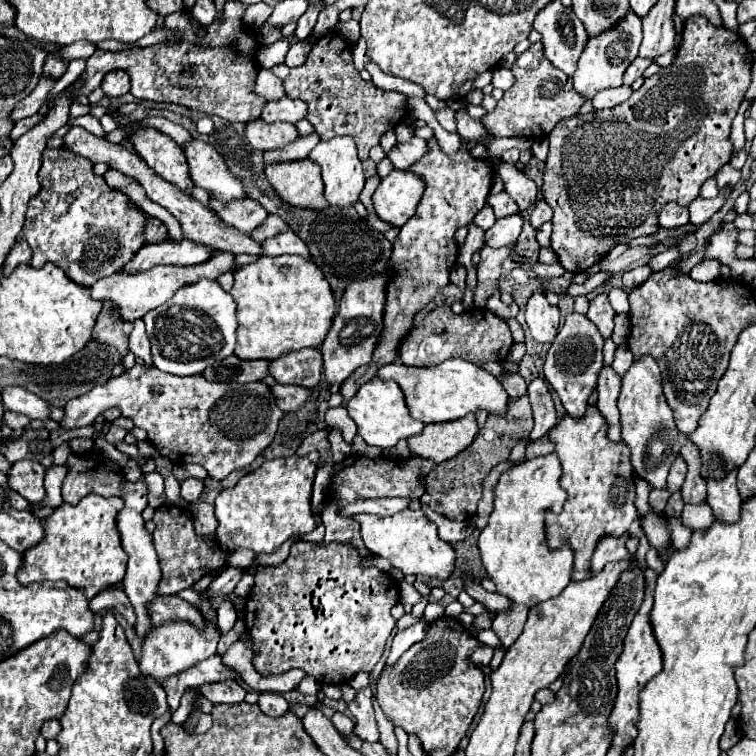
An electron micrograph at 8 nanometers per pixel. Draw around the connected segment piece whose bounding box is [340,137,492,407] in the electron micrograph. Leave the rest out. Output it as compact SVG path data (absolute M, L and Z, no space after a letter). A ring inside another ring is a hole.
M432 137L428 139L428 153L412 167L408 167L408 171L424 179L426 183L424 195L418 203L416 215L400 229L394 241L394 253L390 261L392 269L384 303L384 329L374 347L372 361L366 367L358 367L342 383L340 387L340 393L344 397L342 407L354 397L354 393L362 383L370 381L378 373L380 367L398 359L398 343L404 337L404 333L408 333L408 329L412 327L414 313L422 309L428 301L432 301L434 295L440 293L450 283L450 269L454 267L458 257L454 233L456 229L472 223L476 213L484 207L492 187L492 161L470 157L466 145L468 141L462 139L462 147L456 151L456 155L446 155L442 153L438 139Z

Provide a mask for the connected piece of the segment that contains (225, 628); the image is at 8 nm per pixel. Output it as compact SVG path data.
M222 603L220 605L220 609L218 609L218 629L220 629L220 633L224 635L224 633L228 633L232 627L234 627L234 623L236 623L236 611L234 611L234 607L228 603Z

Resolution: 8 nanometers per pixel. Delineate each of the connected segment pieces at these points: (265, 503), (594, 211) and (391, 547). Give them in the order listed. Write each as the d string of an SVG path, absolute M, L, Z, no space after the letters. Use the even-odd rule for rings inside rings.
M308 453L306 457L290 455L288 459L264 461L234 487L222 489L214 501L218 543L230 551L252 549L254 553L274 553L286 539L310 533L316 527L310 511L310 497L318 459L320 453Z
M692 15L684 23L676 59L648 77L622 107L574 115L552 129L542 195L554 211L552 249L566 271L584 273L618 243L656 233L658 215L668 201L690 205L698 197L702 183L714 177L734 153L730 125L750 85L750 67L750 49L738 33L714 27L704 15Z
M404 509L396 515L390 517L380 517L380 515L352 515L354 521L360 523L360 535L366 545L366 549L378 557L388 559L402 575L416 575L422 573L426 577L446 581L454 569L454 549L442 541L436 533L436 525L426 519L424 511L410 511Z

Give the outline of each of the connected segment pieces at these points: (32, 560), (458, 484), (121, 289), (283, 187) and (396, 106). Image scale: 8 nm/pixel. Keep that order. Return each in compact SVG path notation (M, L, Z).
M86 495L76 507L62 503L44 519L44 537L36 547L22 553L22 567L18 581L22 585L34 581L66 581L74 589L82 589L88 599L102 589L116 585L124 579L128 555L120 547L116 531L116 515L124 501L120 497Z
M528 397L510 399L508 411L504 415L488 415L486 425L474 439L474 443L458 453L456 457L438 463L428 475L426 475L426 493L430 495L428 507L440 515L444 515L450 521L466 521L476 515L476 505L482 497L482 481L490 473L490 469L510 457L512 447L524 439L528 443L528 433L532 431L532 407Z
M216 251L216 255L212 255L212 259L208 259L208 263L196 265L196 267L176 267L176 265L156 265L148 271L118 271L110 277L98 279L94 283L94 287L90 287L92 291L92 299L98 299L102 303L112 303L112 307L116 307L116 315L122 321L136 321L142 319L148 311L160 307L160 303L166 303L166 299L170 299L180 287L184 287L184 283L196 281L196 279L216 279L218 275L232 271L234 269L234 255L226 255L224 251Z
M298 159L298 161L282 161L282 163L270 163L266 165L266 177L272 183L272 187L276 189L276 193L296 205L296 207L328 207L328 201L324 199L324 183L320 179L320 167L316 163L312 163L310 159Z
M328 33L324 37L320 37L316 41L316 45L312 47L308 59L304 65L290 69L290 75L284 79L284 91L288 97L298 97L304 103L308 103L308 113L306 119L314 125L316 133L320 133L320 139L332 139L338 135L350 135L356 141L358 147L358 157L364 161L368 159L368 151L380 143L380 137L394 129L398 123L404 123L408 117L408 109L406 109L406 95L398 93L398 91L384 91L380 87L376 87L374 83L366 83L360 73L354 69L352 63L352 47L350 43L346 43L338 33Z

